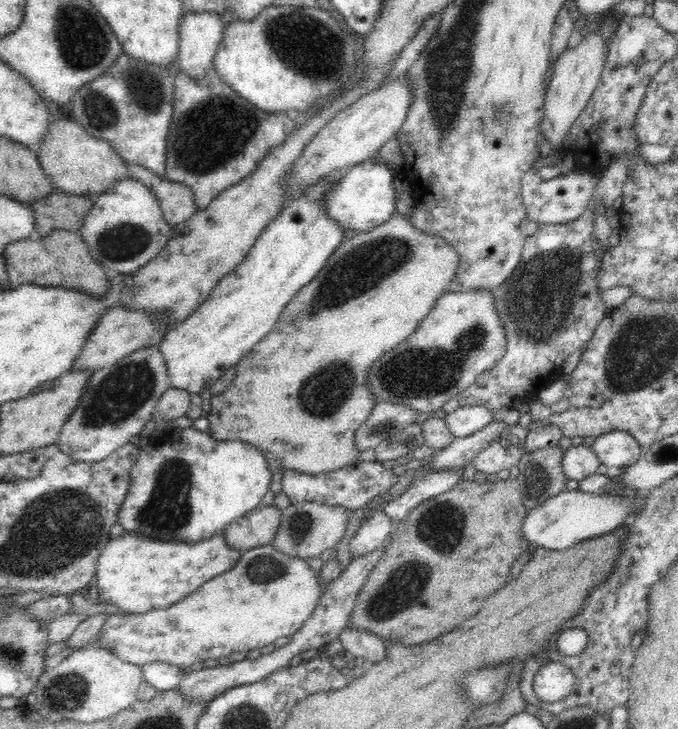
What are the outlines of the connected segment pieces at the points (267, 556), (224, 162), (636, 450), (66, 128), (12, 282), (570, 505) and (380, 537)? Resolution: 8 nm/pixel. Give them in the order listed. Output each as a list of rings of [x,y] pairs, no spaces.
[[[264,545],[256,548],[251,548],[245,551],[241,551],[240,558],[236,560],[235,566],[228,569],[226,572],[211,578],[208,582],[200,584],[192,594],[184,596],[182,600],[172,604],[169,608],[160,608],[146,612],[144,614],[128,614],[119,613],[108,615],[108,619],[102,624],[102,628],[98,630],[96,634],[96,640],[94,640],[94,647],[100,649],[106,649],[112,654],[116,655],[118,659],[128,662],[136,666],[142,666],[150,663],[166,663],[185,669],[188,667],[196,668],[200,666],[205,660],[214,659],[218,660],[222,656],[229,657],[233,652],[248,652],[254,649],[261,649],[262,647],[274,643],[278,638],[282,636],[292,636],[296,634],[303,627],[303,624],[313,614],[318,602],[320,601],[320,585],[318,585],[318,576],[310,569],[310,566],[305,560],[292,558],[280,551],[276,551],[272,545]]]
[[[212,67],[206,71],[203,79],[196,81],[182,71],[176,71],[173,115],[167,138],[167,163],[165,178],[185,184],[192,189],[195,203],[204,210],[223,190],[238,184],[251,175],[262,159],[271,154],[273,148],[279,147],[299,126],[286,114],[268,114],[260,108],[246,102],[236,94]]]
[[[612,431],[597,436],[590,449],[609,471],[634,464],[644,451],[640,443],[630,433],[624,431]]]
[[[72,117],[52,121],[41,142],[39,161],[54,190],[93,197],[129,177],[127,162],[104,139],[90,136]]]
[[[66,229],[53,230],[45,237],[30,236],[11,242],[4,249],[4,260],[7,268],[5,286],[12,289],[30,283],[72,289],[96,299],[104,298],[109,291],[109,277],[102,265],[94,260],[84,239],[79,233]]]
[[[578,489],[567,490],[544,500],[542,504],[536,504],[532,508],[526,510],[526,516],[522,520],[522,528],[520,531],[524,533],[524,539],[528,542],[536,542],[538,547],[548,550],[564,550],[580,540],[588,540],[592,536],[602,536],[604,532],[612,532],[614,528],[618,528],[626,518],[630,518],[640,512],[644,508],[646,492],[642,492],[635,497],[616,497],[614,495],[604,495],[604,493],[586,493]]]
[[[376,511],[368,520],[364,521],[355,535],[349,540],[349,552],[356,558],[373,550],[388,538],[394,531],[395,523],[382,511]]]

